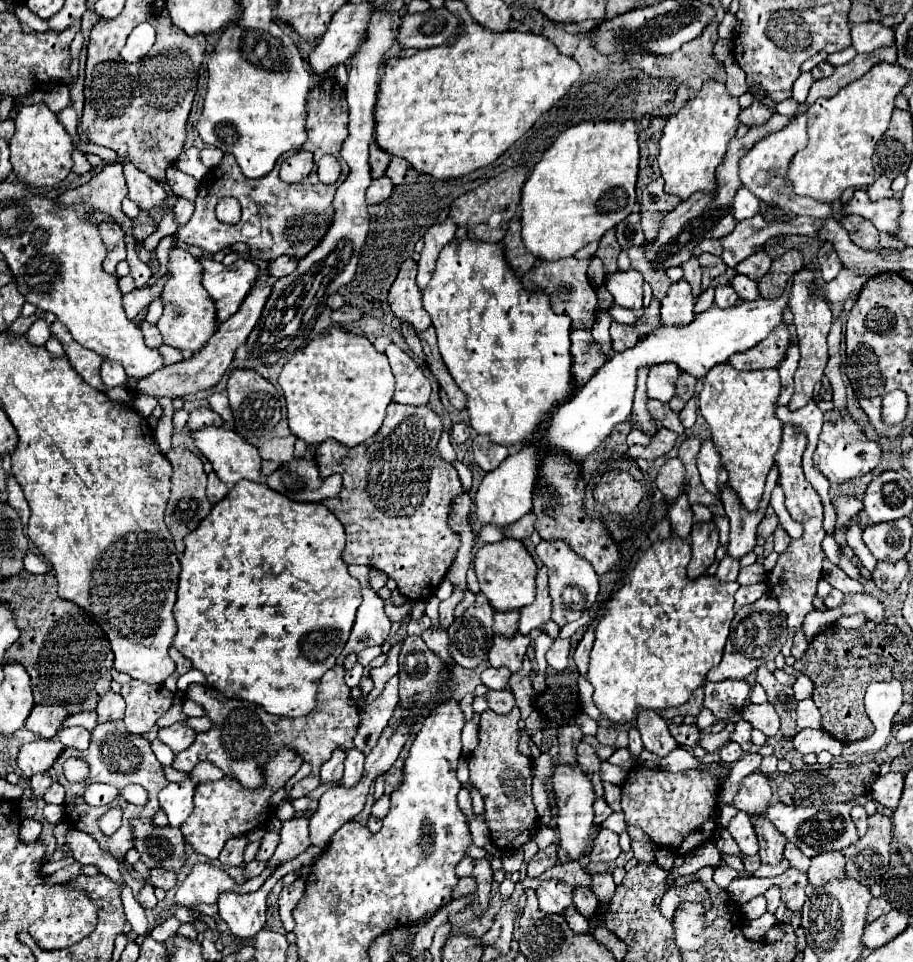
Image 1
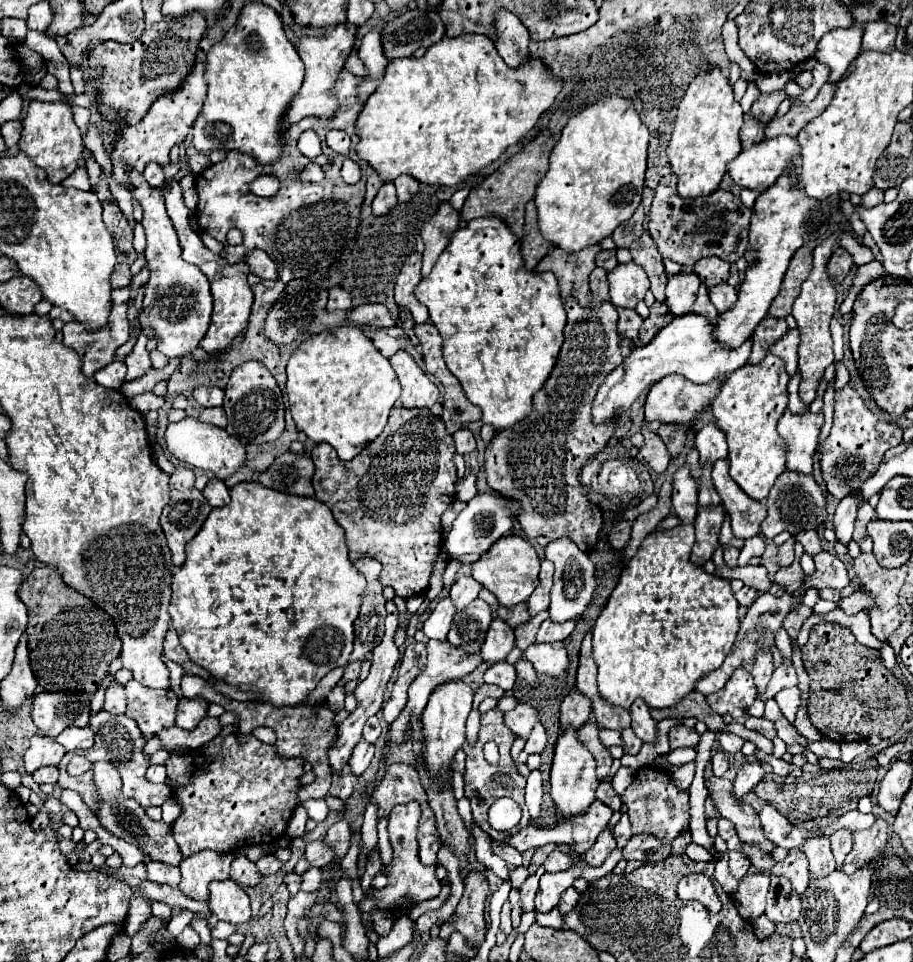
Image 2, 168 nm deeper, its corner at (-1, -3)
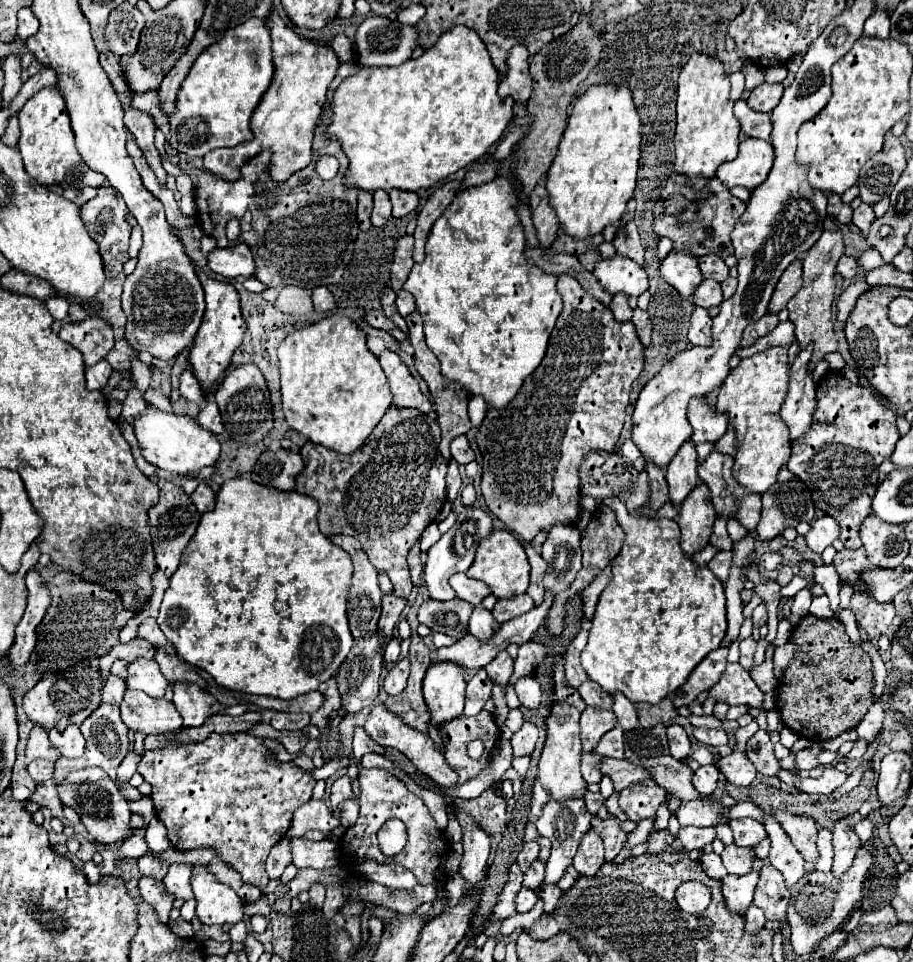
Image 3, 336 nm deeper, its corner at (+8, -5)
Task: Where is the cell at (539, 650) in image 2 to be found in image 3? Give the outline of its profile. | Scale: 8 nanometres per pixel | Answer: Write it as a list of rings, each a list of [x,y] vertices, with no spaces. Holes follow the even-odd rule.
[[[529,641],[529,643],[523,643],[519,647],[519,655],[515,659],[515,671],[511,675],[511,683],[515,683],[517,679],[529,675],[533,669],[537,669],[547,657],[547,649],[545,645],[537,643],[537,641]]]

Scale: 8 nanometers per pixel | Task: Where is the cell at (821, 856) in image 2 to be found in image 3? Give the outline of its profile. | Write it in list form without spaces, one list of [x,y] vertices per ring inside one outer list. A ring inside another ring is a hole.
[[[777,813],[775,819],[781,823],[783,831],[789,835],[803,859],[813,865],[819,859],[817,851],[817,825],[811,817],[799,817],[791,813]]]

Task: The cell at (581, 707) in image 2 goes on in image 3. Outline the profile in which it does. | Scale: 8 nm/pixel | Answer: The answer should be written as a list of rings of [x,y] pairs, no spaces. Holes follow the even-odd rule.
[[[563,659],[555,661],[555,669],[553,669],[553,679],[555,679],[555,701],[557,703],[569,703],[573,707],[577,707],[579,711],[583,711],[587,705],[583,703],[583,699],[579,697],[579,693],[569,687],[567,679],[565,679],[565,671],[563,671]]]

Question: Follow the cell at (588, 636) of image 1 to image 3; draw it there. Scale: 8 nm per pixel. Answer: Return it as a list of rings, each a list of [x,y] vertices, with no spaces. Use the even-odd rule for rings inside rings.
[[[581,629],[565,653],[565,675],[567,675],[567,681],[571,687],[579,687],[583,681],[587,681],[587,673],[583,671],[583,667],[579,663],[579,655],[587,643],[587,633],[589,633],[587,629]]]

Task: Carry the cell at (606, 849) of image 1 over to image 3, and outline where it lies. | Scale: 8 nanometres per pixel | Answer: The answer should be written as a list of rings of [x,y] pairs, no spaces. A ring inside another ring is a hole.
[[[591,829],[583,839],[581,839],[581,847],[573,859],[573,867],[581,873],[581,875],[595,875],[597,869],[605,863],[603,859],[603,841],[601,837]]]

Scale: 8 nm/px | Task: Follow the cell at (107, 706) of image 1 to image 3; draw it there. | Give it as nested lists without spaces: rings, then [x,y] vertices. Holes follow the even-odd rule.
[[[111,675],[107,681],[105,681],[105,687],[101,689],[101,701],[103,703],[113,703],[113,705],[119,705],[121,699],[123,699],[123,693],[125,693],[127,685],[123,679]]]

